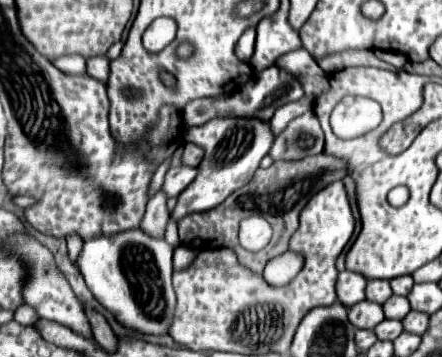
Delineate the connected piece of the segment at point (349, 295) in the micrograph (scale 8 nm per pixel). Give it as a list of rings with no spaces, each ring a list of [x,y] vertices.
[[[341,272],[339,280],[337,280],[337,300],[345,302],[345,306],[353,306],[359,300],[365,300],[365,286],[367,286],[367,278],[355,272]]]

